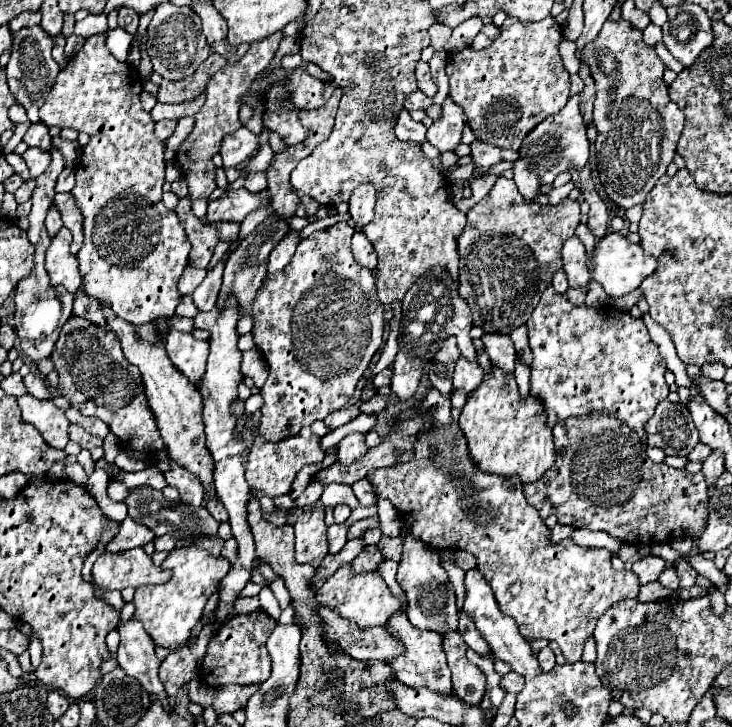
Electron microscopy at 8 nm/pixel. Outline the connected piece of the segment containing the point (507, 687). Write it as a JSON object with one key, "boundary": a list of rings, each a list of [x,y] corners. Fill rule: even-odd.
{"boundary":[[[510,671],[510,673],[506,673],[502,677],[502,689],[504,691],[508,691],[508,693],[520,693],[522,687],[524,687],[524,677],[522,675]]]}

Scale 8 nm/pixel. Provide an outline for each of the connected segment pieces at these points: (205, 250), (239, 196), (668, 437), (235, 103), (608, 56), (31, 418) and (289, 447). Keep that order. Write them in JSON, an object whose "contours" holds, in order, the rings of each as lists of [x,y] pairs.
{"contours":[[[[188,197],[180,199],[180,203],[176,207],[176,213],[178,213],[178,219],[180,219],[182,227],[186,229],[186,235],[190,239],[190,243],[192,243],[190,265],[206,269],[210,259],[212,259],[214,247],[220,241],[220,233],[216,231],[216,227],[204,227],[204,223],[196,215],[192,215],[190,203],[192,201]]],[[[248,189],[226,191],[222,197],[208,201],[206,223],[220,223],[220,221],[244,221],[244,217],[256,211],[262,205],[270,203],[268,189],[260,193],[250,193]]],[[[664,399],[650,421],[646,421],[646,435],[650,447],[664,449],[666,455],[686,457],[698,439],[698,431],[686,405]]],[[[278,31],[278,35],[270,35],[270,39],[262,39],[262,43],[250,45],[248,53],[240,61],[226,63],[208,81],[206,103],[198,111],[198,115],[194,117],[196,119],[194,125],[198,129],[192,129],[192,133],[182,141],[182,145],[176,151],[176,161],[178,161],[178,165],[186,177],[192,201],[200,199],[200,197],[208,199],[210,193],[216,189],[216,165],[212,163],[212,157],[220,151],[220,143],[222,143],[224,135],[234,133],[238,127],[242,127],[242,123],[238,121],[238,109],[242,105],[240,97],[252,89],[256,77],[260,77],[264,73],[264,69],[270,65],[282,39],[284,39],[284,33]]],[[[608,19],[598,37],[582,49],[580,59],[590,67],[596,81],[594,125],[598,137],[594,147],[598,177],[608,197],[630,209],[644,201],[656,179],[672,163],[684,127],[684,113],[668,97],[668,85],[662,77],[666,65],[658,59],[654,47],[642,41],[642,31],[630,27],[624,19]]],[[[28,393],[22,395],[18,403],[20,403],[22,419],[26,419],[26,423],[32,423],[40,431],[44,441],[50,443],[50,447],[56,447],[56,449],[66,447],[70,421],[66,419],[62,409],[58,409],[52,401],[46,401],[46,399],[42,401]]],[[[300,435],[288,437],[280,443],[264,443],[258,449],[250,449],[250,455],[246,457],[246,481],[252,489],[264,491],[268,497],[284,495],[288,493],[296,473],[306,465],[306,463],[322,463],[324,453],[318,445],[318,437],[314,435],[312,439],[302,439]]]]}

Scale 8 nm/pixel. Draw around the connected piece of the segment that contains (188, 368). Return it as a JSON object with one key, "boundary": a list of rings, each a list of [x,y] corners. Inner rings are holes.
{"boundary":[[[172,329],[166,335],[164,347],[174,367],[180,373],[184,373],[192,383],[196,383],[204,375],[208,341],[198,341],[192,337],[192,333],[182,333]]]}

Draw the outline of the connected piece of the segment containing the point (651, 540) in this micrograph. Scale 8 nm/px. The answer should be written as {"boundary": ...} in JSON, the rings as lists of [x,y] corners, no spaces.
{"boundary":[[[594,411],[594,415],[584,415],[584,417],[574,417],[574,419],[566,419],[562,423],[554,425],[554,445],[556,445],[556,461],[554,465],[542,475],[542,479],[524,485],[524,495],[530,501],[530,505],[534,505],[540,511],[540,517],[546,519],[548,515],[556,515],[560,525],[570,525],[574,529],[590,529],[590,531],[606,531],[610,537],[616,537],[624,543],[636,545],[636,547],[650,547],[656,543],[672,543],[678,537],[696,537],[704,531],[706,527],[706,519],[708,519],[708,487],[706,481],[702,479],[702,473],[688,473],[684,469],[672,469],[666,463],[654,463],[650,461],[644,453],[646,453],[646,443],[642,443],[642,439],[638,439],[638,435],[634,435],[634,431],[630,431],[630,427],[626,427],[624,423],[618,423],[618,419],[614,419],[614,415],[606,415],[604,411]]]}

